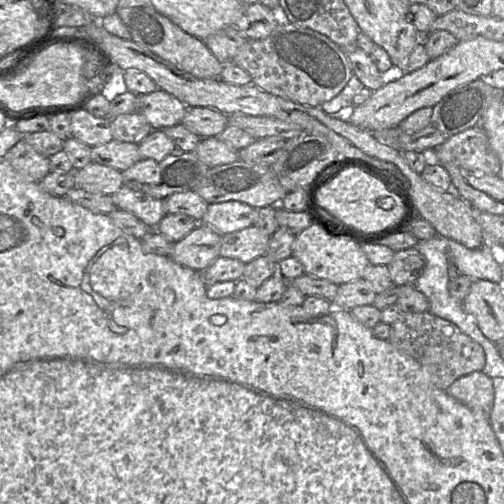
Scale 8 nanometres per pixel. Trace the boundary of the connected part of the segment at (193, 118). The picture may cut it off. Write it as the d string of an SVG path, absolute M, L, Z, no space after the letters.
M189 107L181 124L199 137L209 138L218 136L229 125L229 118L212 108Z

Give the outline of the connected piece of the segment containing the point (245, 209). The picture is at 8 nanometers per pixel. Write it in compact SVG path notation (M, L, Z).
M227 201L209 204L201 220L221 236L254 226L258 218L258 209L239 201Z

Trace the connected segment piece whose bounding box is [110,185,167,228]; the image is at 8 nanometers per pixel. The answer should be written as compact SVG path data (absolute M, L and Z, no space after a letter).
M123 185L110 196L116 208L132 213L150 228L156 228L167 215L164 200L152 198L127 186Z

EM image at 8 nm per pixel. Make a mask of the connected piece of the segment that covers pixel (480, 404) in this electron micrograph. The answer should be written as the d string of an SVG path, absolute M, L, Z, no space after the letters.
M482 371L457 379L446 392L462 404L478 411L489 412L493 407L493 382Z

